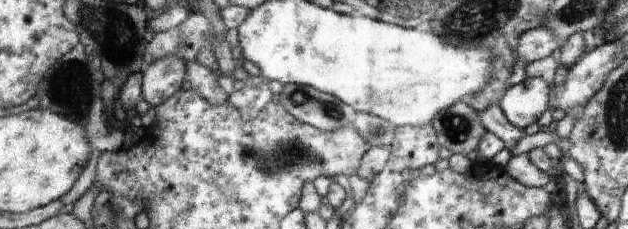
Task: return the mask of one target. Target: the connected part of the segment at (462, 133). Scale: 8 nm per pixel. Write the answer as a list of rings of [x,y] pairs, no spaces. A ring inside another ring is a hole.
[[[464,100],[440,112],[432,126],[442,148],[464,156],[477,150],[481,136],[487,131],[481,125],[479,113]]]

